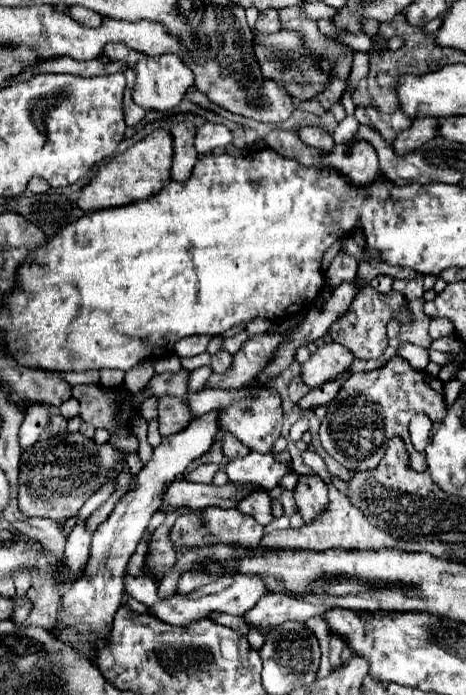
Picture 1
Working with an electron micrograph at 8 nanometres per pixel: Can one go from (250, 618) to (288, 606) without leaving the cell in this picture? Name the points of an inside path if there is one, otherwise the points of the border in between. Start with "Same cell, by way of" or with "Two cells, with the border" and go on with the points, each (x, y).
Same cell, by way of (269, 608)

